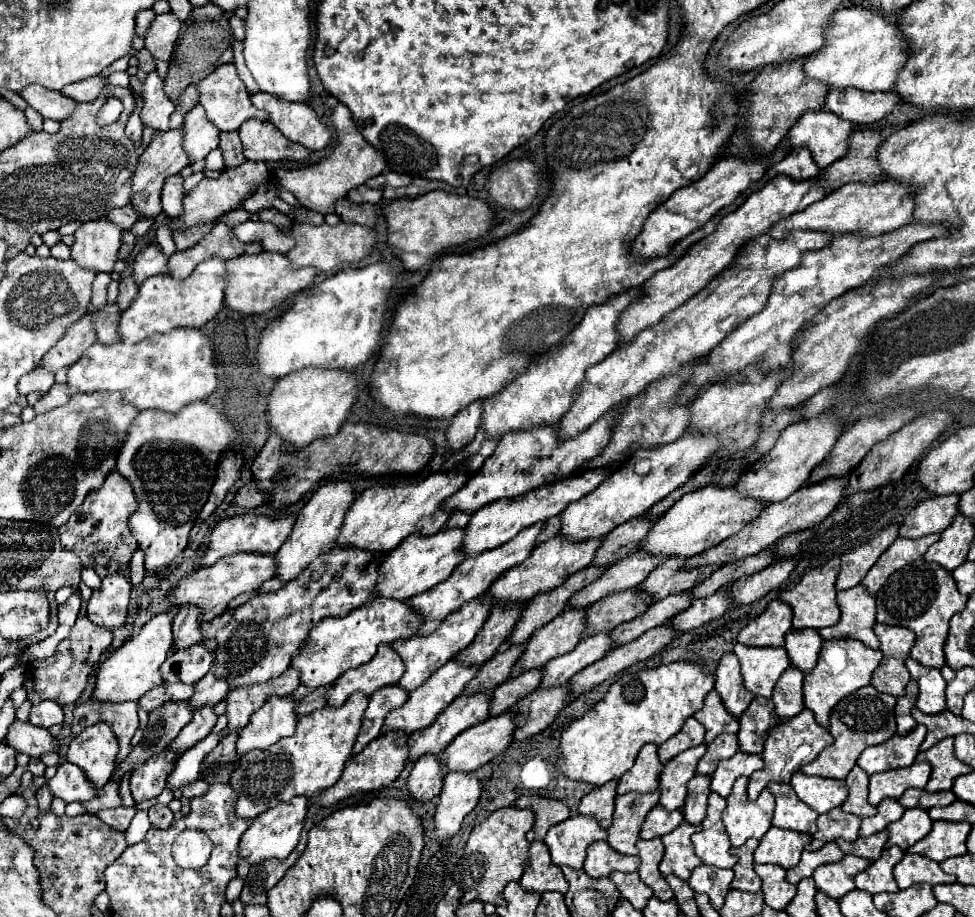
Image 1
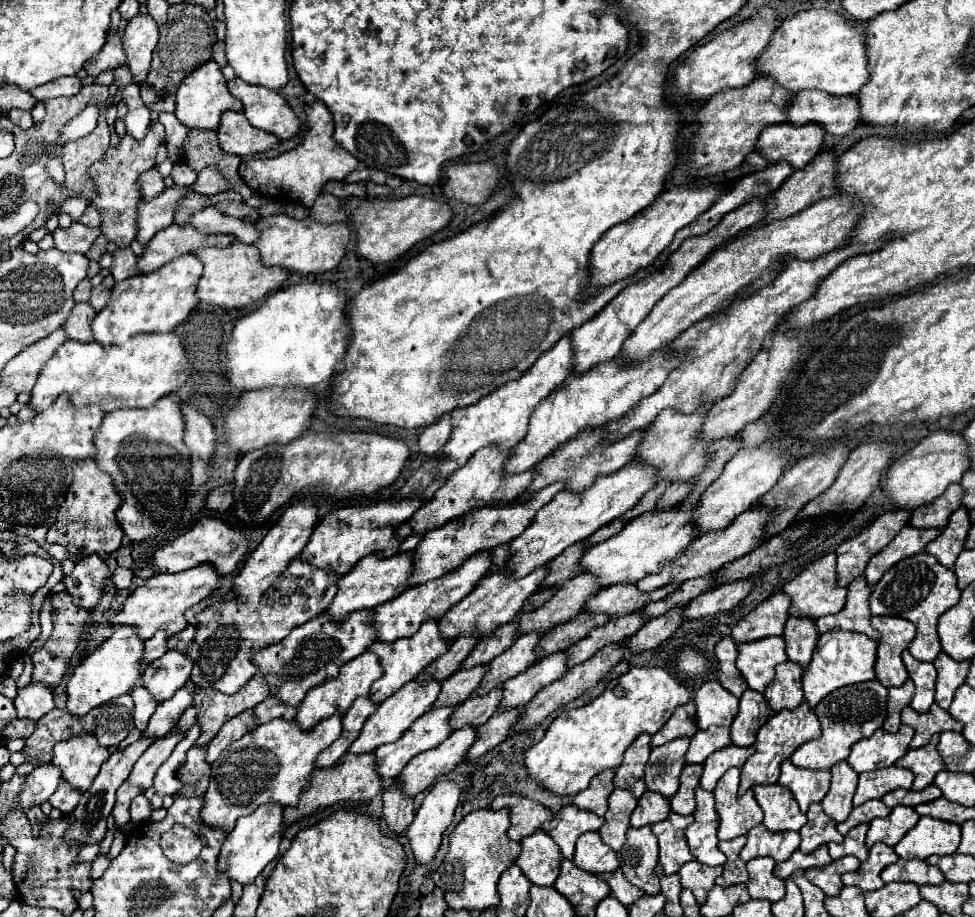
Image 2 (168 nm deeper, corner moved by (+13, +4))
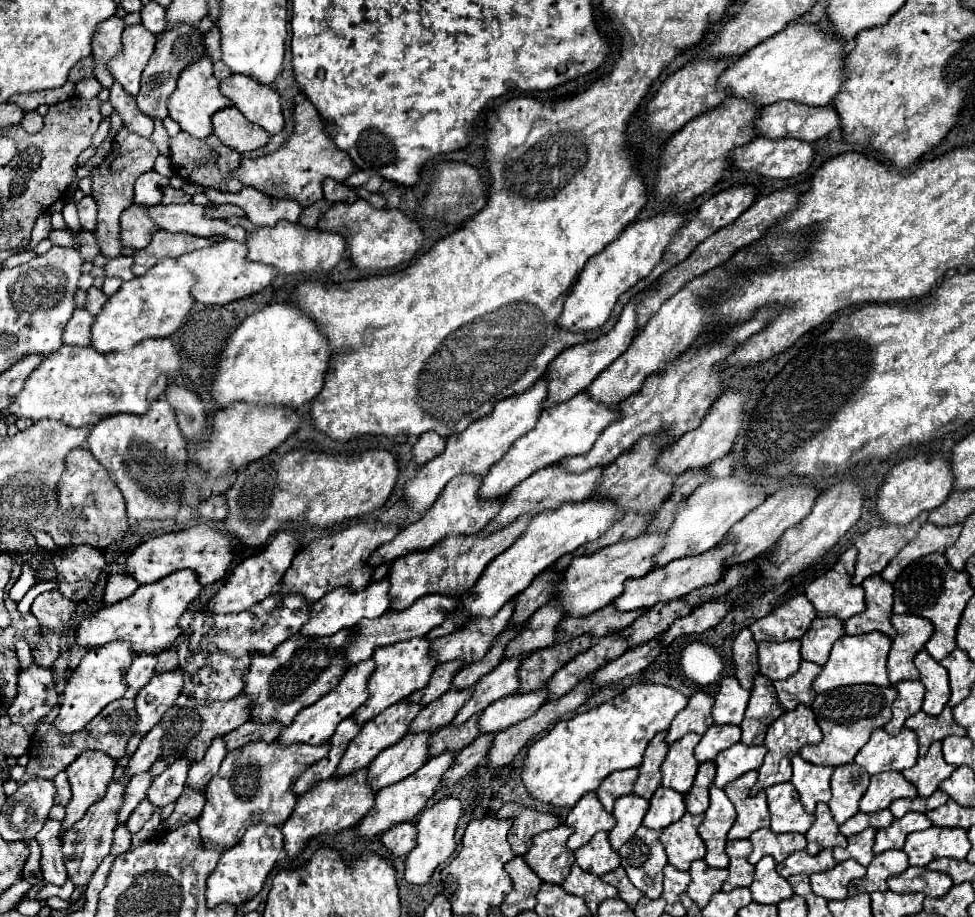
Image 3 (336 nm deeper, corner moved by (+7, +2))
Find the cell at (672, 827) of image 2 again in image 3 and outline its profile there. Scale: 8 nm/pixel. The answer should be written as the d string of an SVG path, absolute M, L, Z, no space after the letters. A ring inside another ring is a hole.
M685 812L679 822L673 822L671 826L663 828L661 844L667 852L669 864L673 864L677 870L689 870L691 862L701 860L705 856L705 844L697 834L701 822L703 814L693 816Z

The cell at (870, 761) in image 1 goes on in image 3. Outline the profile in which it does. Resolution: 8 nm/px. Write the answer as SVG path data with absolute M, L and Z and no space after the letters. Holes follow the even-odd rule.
M877 728L855 756L855 762L869 774L911 768L917 762L917 736L909 728L903 728L897 736L889 736L883 728Z

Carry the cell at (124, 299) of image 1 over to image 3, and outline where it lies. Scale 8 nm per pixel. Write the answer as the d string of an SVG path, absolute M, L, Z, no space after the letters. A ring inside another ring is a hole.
M91 286L91 288L87 290L87 304L85 304L85 308L87 308L93 316L97 316L97 314L101 312L101 308L103 308L103 304L105 304L105 302L107 302L105 292L97 290L95 286Z

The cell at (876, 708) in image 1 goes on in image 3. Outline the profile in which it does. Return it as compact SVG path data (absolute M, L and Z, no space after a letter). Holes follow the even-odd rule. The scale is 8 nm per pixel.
M873 684L843 686L819 694L811 708L815 712L819 728L823 730L823 740L815 746L803 746L801 758L821 766L841 766L853 762L855 754L867 744L871 732L875 728L885 726L891 720L891 704L895 702L895 698L897 698L895 688L881 688Z

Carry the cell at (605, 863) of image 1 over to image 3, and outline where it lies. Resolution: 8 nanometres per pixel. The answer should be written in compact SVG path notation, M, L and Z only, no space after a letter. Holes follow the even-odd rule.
M597 832L585 846L577 848L575 858L577 858L577 864L585 872L595 874L595 876L603 876L603 874L615 870L621 862L617 850L611 848L605 832Z

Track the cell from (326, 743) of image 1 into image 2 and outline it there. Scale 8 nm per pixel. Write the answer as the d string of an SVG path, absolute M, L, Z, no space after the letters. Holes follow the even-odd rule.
M337 710L311 730L299 728L295 720L275 718L247 732L241 740L231 744L231 748L225 748L211 764L211 784L201 810L203 822L231 832L239 816L255 812L261 804L279 802L283 806L295 806L305 788L303 784L315 770L315 758L339 738L343 728L341 716L343 714Z

